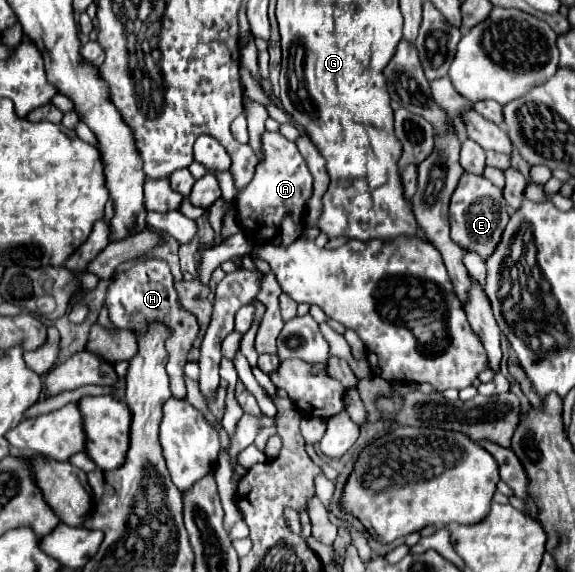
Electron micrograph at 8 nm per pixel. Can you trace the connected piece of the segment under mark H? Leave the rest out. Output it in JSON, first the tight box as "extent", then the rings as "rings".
{"extent":[105,256,199,400],"rings":[[[149,256],[139,258],[129,270],[117,272],[117,276],[111,280],[107,288],[105,304],[109,308],[109,318],[117,328],[127,328],[135,334],[141,334],[147,330],[147,324],[151,320],[161,320],[171,328],[171,336],[167,342],[167,350],[169,350],[167,374],[171,378],[173,396],[179,400],[185,400],[183,366],[187,362],[189,348],[195,344],[195,338],[199,336],[199,326],[193,314],[177,306],[177,292],[173,286],[173,274],[169,270],[169,264],[159,258],[149,258]]]}

